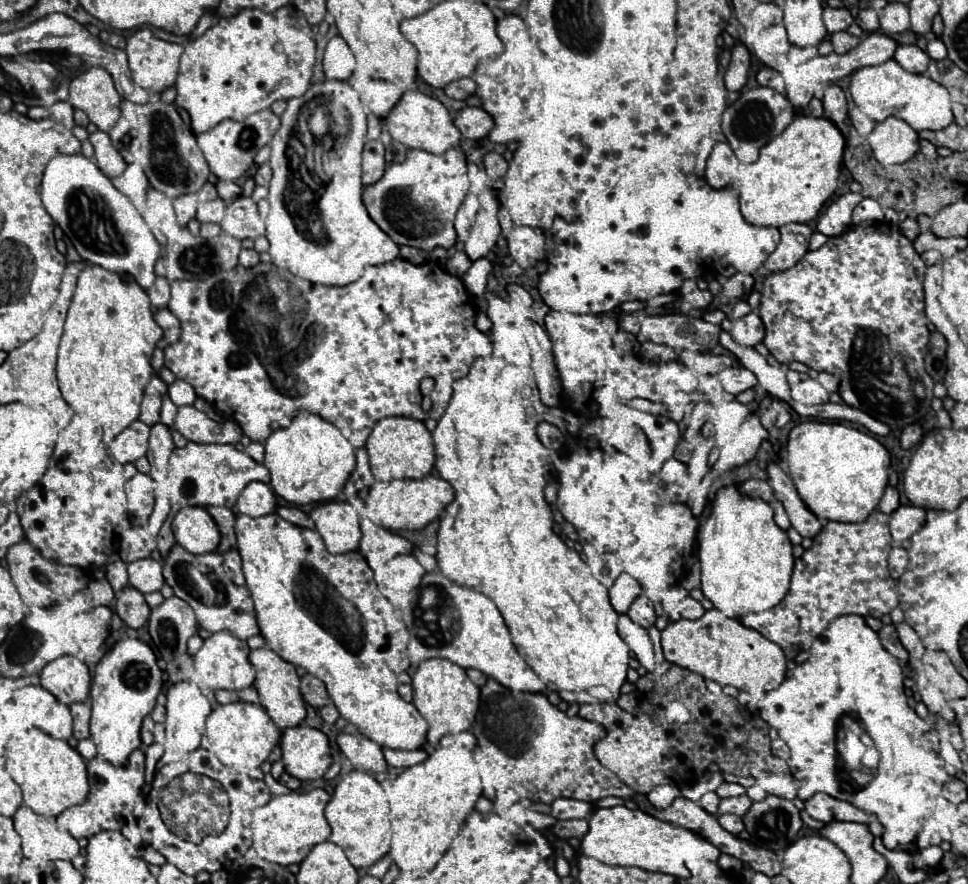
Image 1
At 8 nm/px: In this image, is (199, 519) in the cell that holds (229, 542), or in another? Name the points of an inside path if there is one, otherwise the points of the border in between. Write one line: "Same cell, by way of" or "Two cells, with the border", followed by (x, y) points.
Two cells, with the border (206, 507), (206, 510), (216, 521), (220, 530), (221, 541), (217, 551)

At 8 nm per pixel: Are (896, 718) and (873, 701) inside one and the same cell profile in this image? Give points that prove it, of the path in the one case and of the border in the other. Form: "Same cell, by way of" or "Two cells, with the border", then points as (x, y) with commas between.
Same cell, by way of (885, 709)

